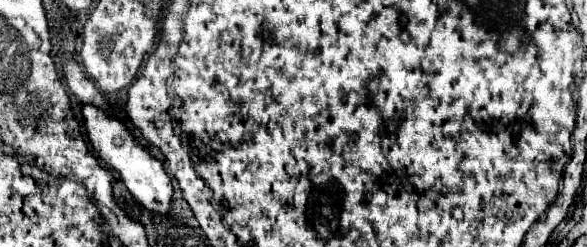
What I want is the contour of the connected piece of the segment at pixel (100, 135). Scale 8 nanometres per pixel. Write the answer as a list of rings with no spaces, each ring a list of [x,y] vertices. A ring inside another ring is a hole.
[[[82,107],[82,113],[84,113],[88,137],[92,141],[94,151],[102,159],[102,163],[106,167],[114,169],[122,177],[124,185],[128,187],[132,197],[142,207],[146,207],[152,213],[168,215],[174,191],[172,191],[172,181],[166,175],[162,163],[158,159],[154,159],[140,143],[136,143],[134,137],[130,135],[130,131],[114,115],[104,115],[104,111],[96,111],[96,107]]]

